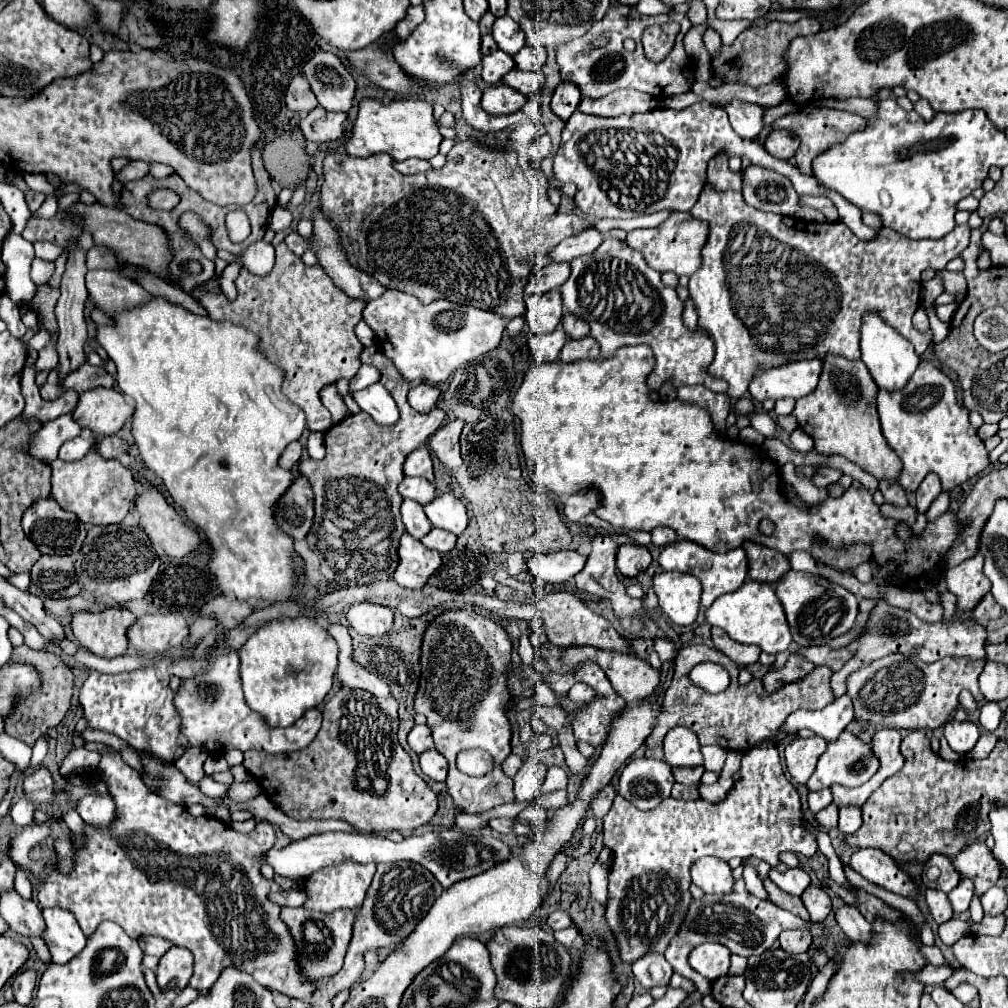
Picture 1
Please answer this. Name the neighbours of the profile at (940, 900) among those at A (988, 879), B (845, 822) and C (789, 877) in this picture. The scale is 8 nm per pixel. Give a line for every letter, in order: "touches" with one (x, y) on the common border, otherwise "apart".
A: apart
B: apart
C: apart

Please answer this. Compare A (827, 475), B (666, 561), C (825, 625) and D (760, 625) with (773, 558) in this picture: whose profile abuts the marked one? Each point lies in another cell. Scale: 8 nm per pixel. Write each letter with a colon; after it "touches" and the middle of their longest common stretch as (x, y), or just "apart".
A: apart
B: touches (747, 560)
C: touches (782, 577)
D: touches (759, 581)

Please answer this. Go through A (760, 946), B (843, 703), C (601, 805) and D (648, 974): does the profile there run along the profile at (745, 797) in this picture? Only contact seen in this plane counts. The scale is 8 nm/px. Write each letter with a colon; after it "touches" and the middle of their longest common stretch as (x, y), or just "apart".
A: touches (680, 927)
B: touches (766, 747)
C: touches (610, 807)
D: touches (646, 953)

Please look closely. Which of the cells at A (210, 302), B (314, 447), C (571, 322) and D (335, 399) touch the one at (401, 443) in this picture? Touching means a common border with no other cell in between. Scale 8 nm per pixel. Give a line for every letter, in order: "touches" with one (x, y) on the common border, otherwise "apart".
A: touches (360, 355)
B: touches (324, 455)
C: apart
D: touches (342, 419)

